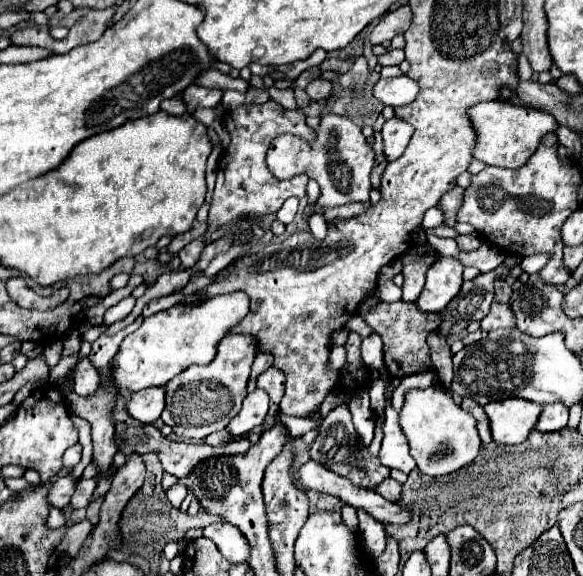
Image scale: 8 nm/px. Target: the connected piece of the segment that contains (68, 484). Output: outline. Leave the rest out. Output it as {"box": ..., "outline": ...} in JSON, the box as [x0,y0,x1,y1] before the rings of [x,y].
{"box":[48,473,78,507],"outline":[[[72,473],[66,475],[66,477],[60,477],[52,489],[50,489],[50,495],[48,495],[48,501],[54,505],[54,507],[66,507],[70,503],[70,497],[74,493],[74,485],[78,483],[78,477],[74,477]]]}

